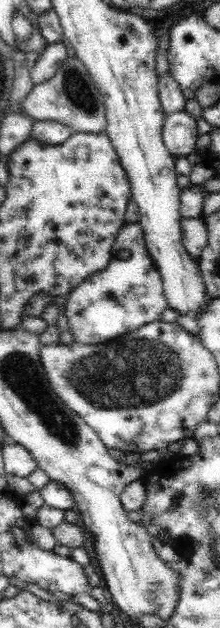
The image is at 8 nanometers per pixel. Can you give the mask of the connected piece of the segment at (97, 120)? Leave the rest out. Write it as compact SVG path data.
M67 55L49 80L34 85L23 102L23 109L31 120L57 121L67 125L75 133L104 134L107 131L103 95L99 93L99 88L84 62L75 56Z

